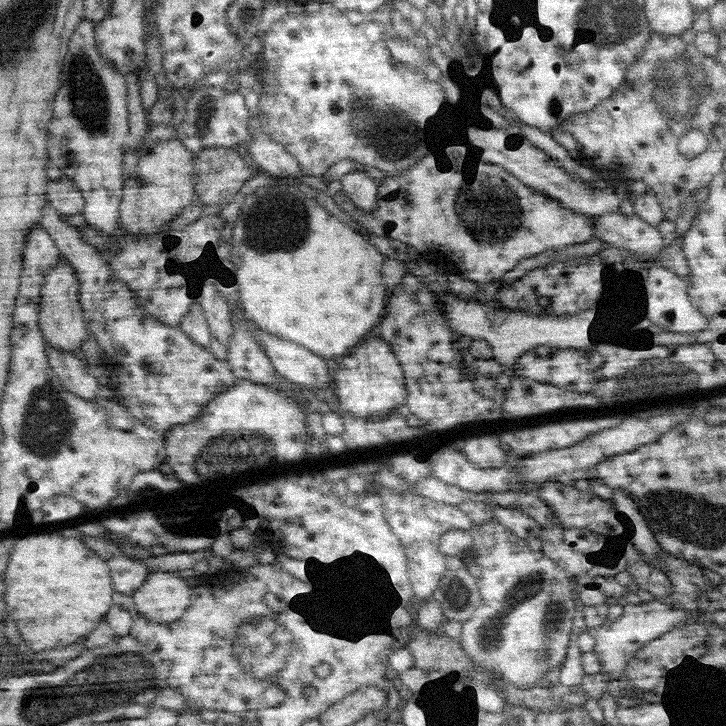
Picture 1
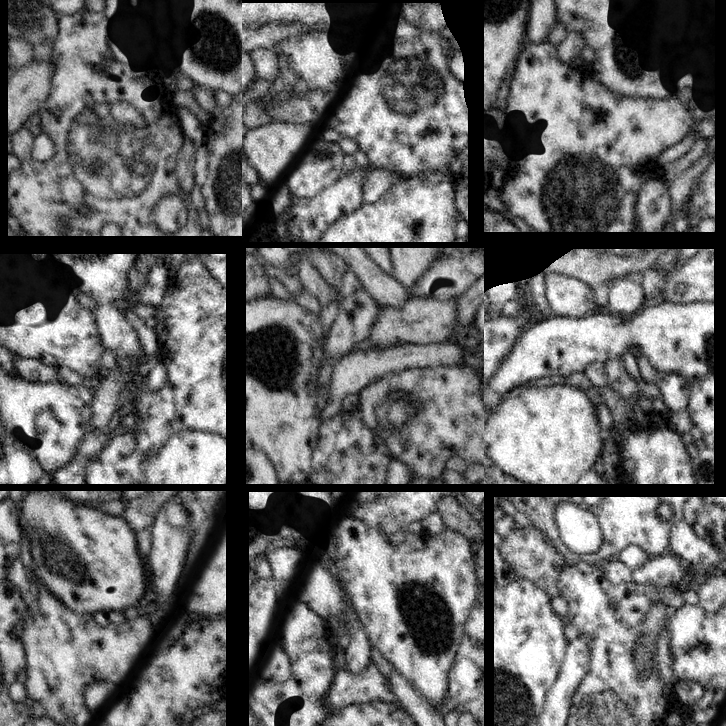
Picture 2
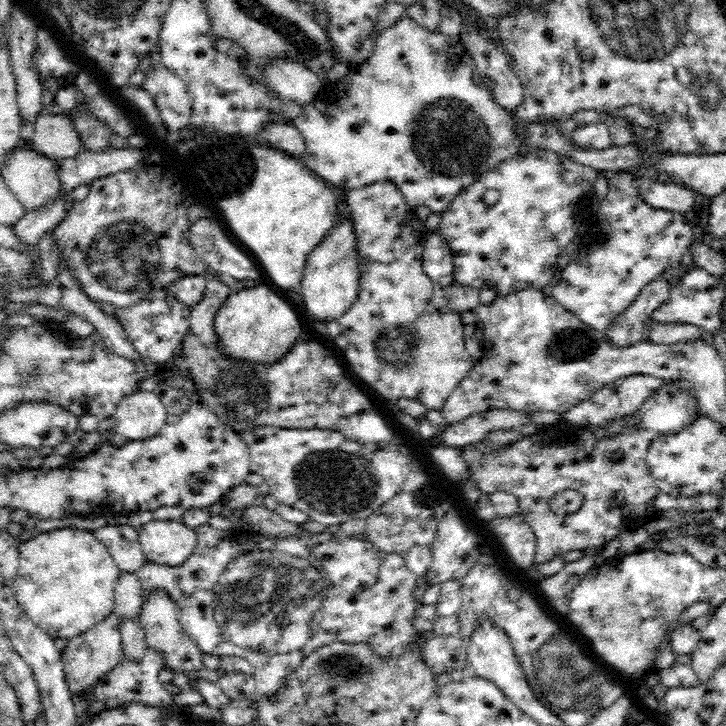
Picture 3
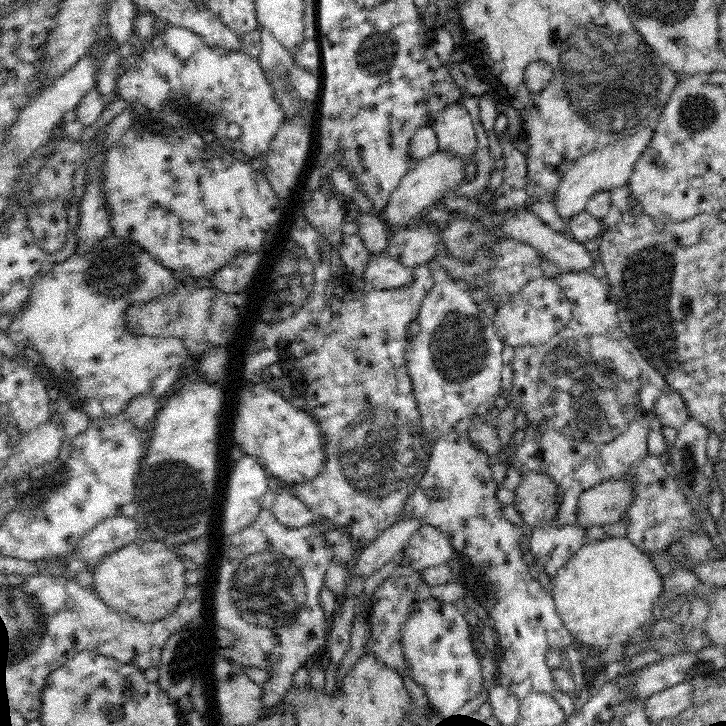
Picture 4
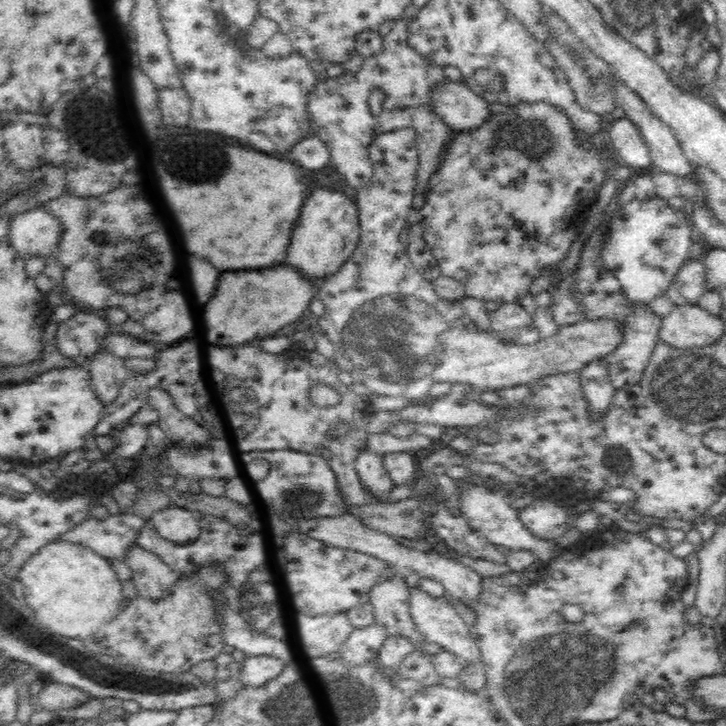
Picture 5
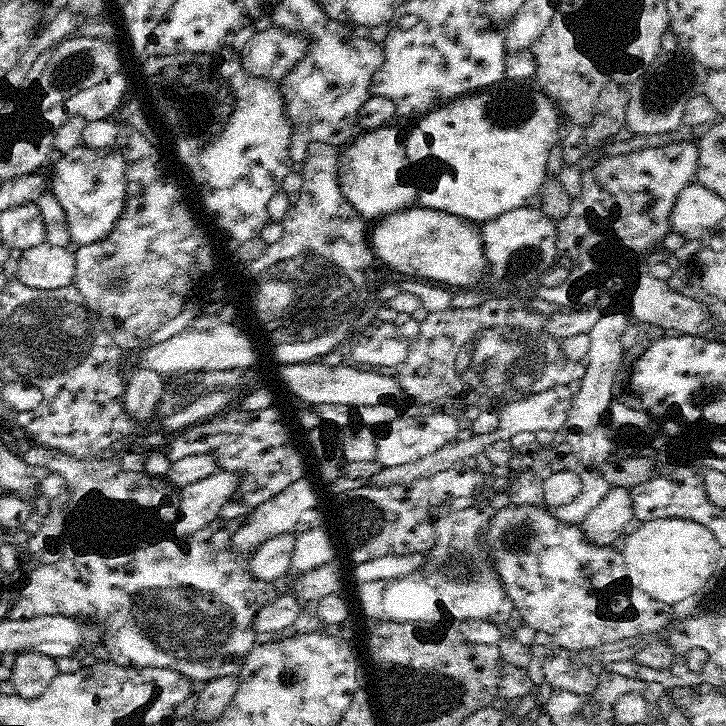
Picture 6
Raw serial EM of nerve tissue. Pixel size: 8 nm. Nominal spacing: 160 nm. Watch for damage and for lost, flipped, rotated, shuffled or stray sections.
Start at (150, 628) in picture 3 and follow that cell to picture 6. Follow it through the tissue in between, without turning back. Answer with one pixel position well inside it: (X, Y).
(604, 524)

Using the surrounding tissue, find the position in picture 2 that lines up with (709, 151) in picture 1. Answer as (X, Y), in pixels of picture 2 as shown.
(221, 413)

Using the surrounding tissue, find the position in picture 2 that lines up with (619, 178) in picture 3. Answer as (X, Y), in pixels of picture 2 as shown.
(100, 394)

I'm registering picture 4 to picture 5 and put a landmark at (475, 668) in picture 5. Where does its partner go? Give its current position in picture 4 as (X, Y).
(606, 157)

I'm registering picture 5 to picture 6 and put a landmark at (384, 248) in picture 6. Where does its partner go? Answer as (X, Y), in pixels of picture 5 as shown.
(317, 291)

